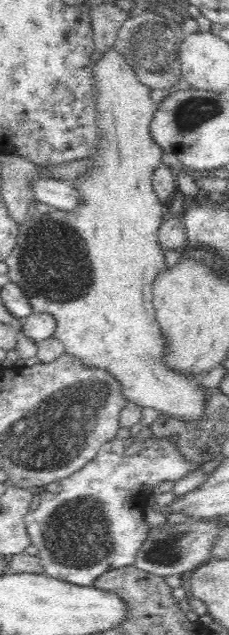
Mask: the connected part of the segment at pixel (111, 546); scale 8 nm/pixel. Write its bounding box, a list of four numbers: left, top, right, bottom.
[24,436,199,587]

